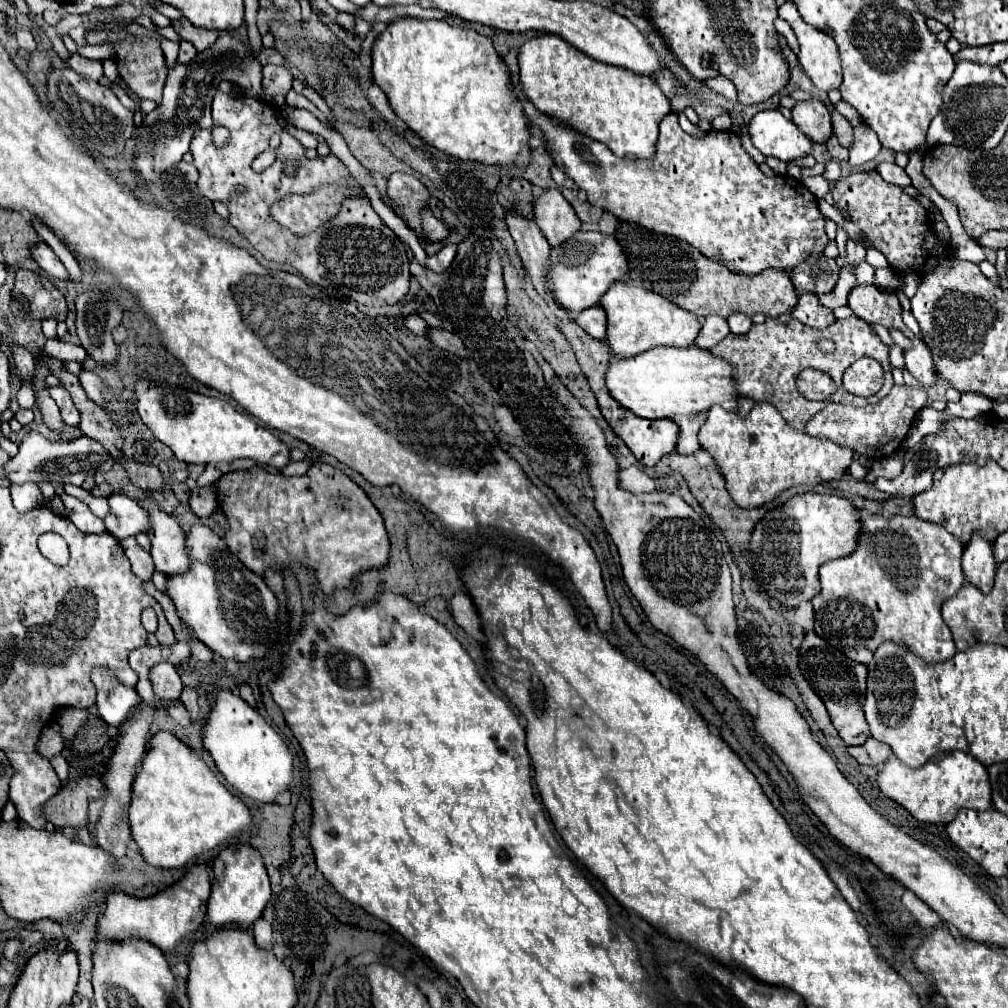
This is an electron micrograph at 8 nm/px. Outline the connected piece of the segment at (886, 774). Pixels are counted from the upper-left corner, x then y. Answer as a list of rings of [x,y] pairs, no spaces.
[[[963,752],[937,754],[937,762],[931,760],[921,768],[909,768],[891,756],[879,770],[877,782],[887,798],[895,800],[909,810],[913,818],[927,824],[949,824],[961,808],[991,808],[991,784],[987,768],[971,754]]]

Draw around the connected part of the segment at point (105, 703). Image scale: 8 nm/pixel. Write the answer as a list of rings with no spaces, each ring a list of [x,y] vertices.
[[[95,668],[91,672],[91,682],[97,688],[97,708],[99,716],[113,728],[119,728],[129,712],[137,706],[139,696],[135,688],[123,686],[115,674],[107,668]]]

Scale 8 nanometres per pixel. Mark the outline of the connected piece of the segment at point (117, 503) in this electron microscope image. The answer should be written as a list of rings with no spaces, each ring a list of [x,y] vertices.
[[[109,494],[107,502],[109,514],[105,518],[105,528],[117,540],[149,530],[149,516],[135,500],[125,494]]]

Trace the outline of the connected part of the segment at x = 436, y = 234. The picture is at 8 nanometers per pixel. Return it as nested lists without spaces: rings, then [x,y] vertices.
[[[433,212],[421,214],[421,220],[423,220],[423,230],[425,230],[425,234],[427,234],[427,240],[439,242],[439,240],[445,240],[445,238],[449,236],[447,226],[445,226],[441,220],[437,220],[437,218],[433,216]]]

